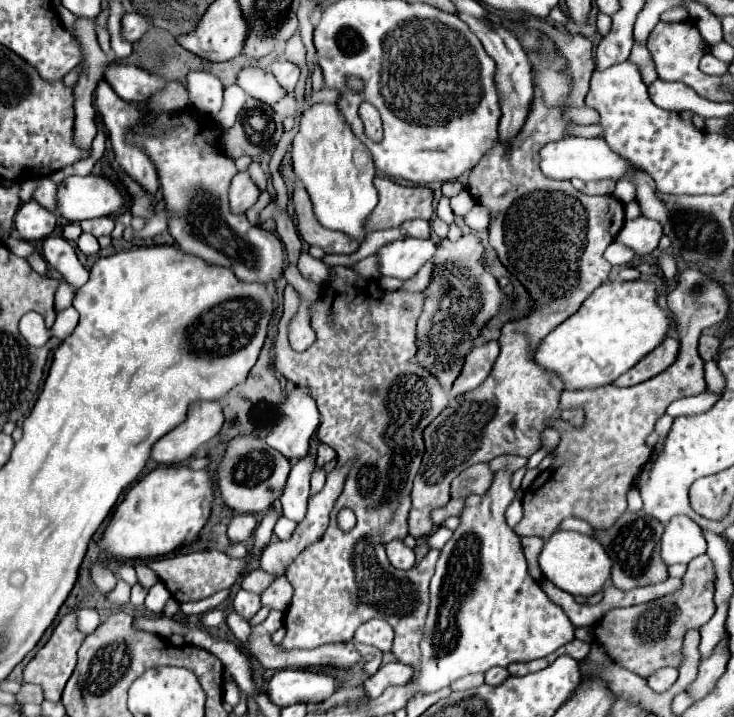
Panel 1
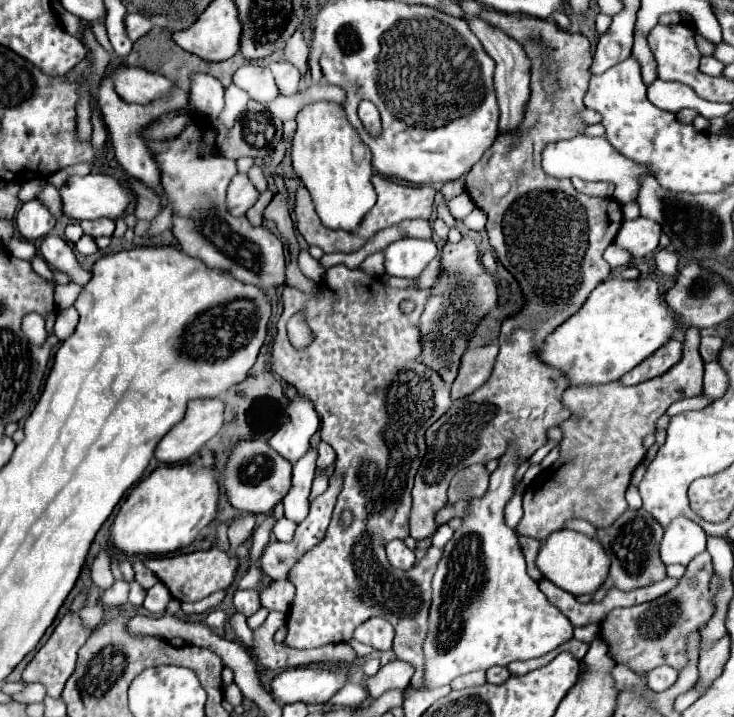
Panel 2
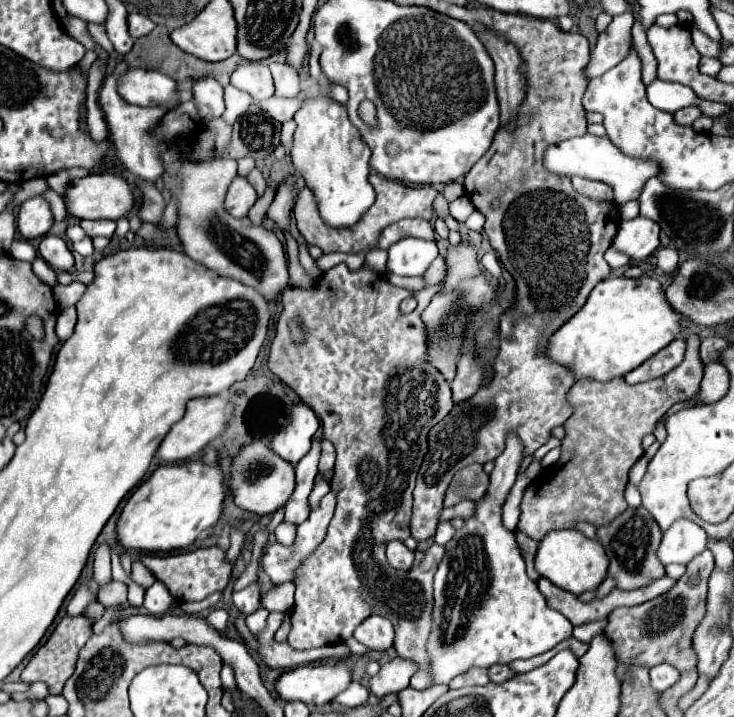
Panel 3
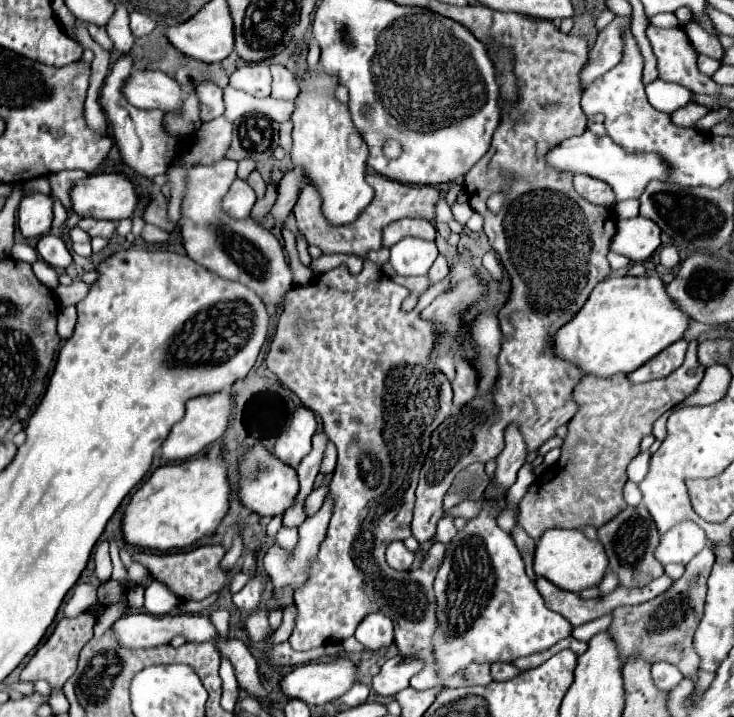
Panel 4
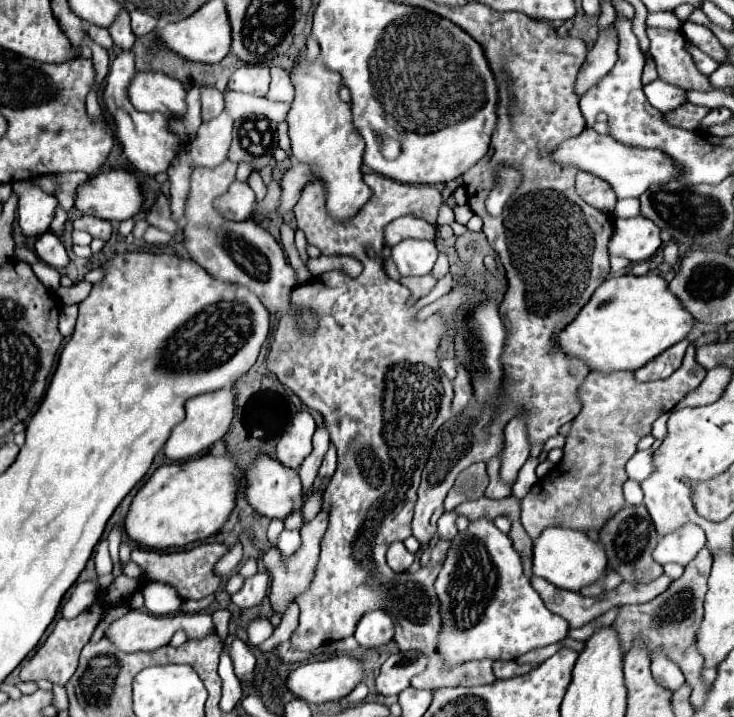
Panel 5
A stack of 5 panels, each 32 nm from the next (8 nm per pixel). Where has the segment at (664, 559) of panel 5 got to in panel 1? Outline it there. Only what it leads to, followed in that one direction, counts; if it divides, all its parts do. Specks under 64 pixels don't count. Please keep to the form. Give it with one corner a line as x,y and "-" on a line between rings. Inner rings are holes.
674,516
662,534
662,558
666,564
688,564
706,552
700,526
688,516

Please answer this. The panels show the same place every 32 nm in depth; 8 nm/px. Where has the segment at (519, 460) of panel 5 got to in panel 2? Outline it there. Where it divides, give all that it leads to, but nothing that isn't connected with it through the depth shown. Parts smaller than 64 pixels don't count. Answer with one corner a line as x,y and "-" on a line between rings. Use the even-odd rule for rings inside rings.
512,446
512,448
500,458
498,470
492,472
488,492
486,492
484,496
472,498
472,500
468,502
468,510
466,510
466,514
464,514
464,518
462,518
462,526
454,532
452,540
444,546
444,554
442,554
442,558
440,558
440,562
438,562
438,568
436,568
434,580
432,580
432,606
430,606
430,616
428,616
428,634
426,634
426,640
424,640
424,644
422,644
422,648
424,648
424,678
422,678
422,688
424,688
424,690
432,690
432,688
446,686
446,684
450,684
454,678
464,676
464,674
474,672
474,670
488,670
488,668
492,668
492,666
496,666
496,664
498,664
498,666
508,666
508,664
514,662
514,660
530,660
530,658
544,656
544,654
552,652
554,648
558,648
560,644
564,644
564,642
568,642
568,640
572,638
574,626
570,624
570,620
568,620
554,604
550,604
550,600
544,596
544,592
538,588
538,584
528,576
528,572
526,572
526,560
524,560
522,548
520,548
520,544
518,544
518,534
516,534
512,528
508,528
506,522
504,522
504,508
506,508
506,504
510,502
510,498
512,498
512,494
514,494
514,484
512,484
512,482
514,482
514,472
516,472
516,464
514,464
516,458
518,458
518,454
516,454
516,448

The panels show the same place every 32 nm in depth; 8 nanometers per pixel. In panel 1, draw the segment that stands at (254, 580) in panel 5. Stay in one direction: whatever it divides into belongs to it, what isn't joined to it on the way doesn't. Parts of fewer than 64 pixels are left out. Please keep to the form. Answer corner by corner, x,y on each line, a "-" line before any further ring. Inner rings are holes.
238,590
238,594
234,596
232,604
234,604
236,614
240,614
246,622
250,622
250,620
252,620
252,616
262,608
260,596
250,594
250,592
246,592
246,590

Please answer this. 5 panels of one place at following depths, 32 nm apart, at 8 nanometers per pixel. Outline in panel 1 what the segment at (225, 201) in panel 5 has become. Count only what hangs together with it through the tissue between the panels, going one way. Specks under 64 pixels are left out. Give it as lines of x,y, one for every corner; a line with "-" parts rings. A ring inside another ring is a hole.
238,172
230,186
230,208
232,212
246,212
260,196
260,188
256,188
254,180
248,172

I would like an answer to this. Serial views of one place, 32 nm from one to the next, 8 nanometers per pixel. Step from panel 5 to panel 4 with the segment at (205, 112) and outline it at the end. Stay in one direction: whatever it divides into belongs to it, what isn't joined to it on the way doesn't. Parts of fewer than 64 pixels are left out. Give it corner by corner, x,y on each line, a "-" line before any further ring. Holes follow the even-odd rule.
200,82
196,84
196,94
198,94
198,102
200,102
200,118
202,122
214,120
218,116
224,114
224,100
222,100
222,88
218,88
216,84
208,82

